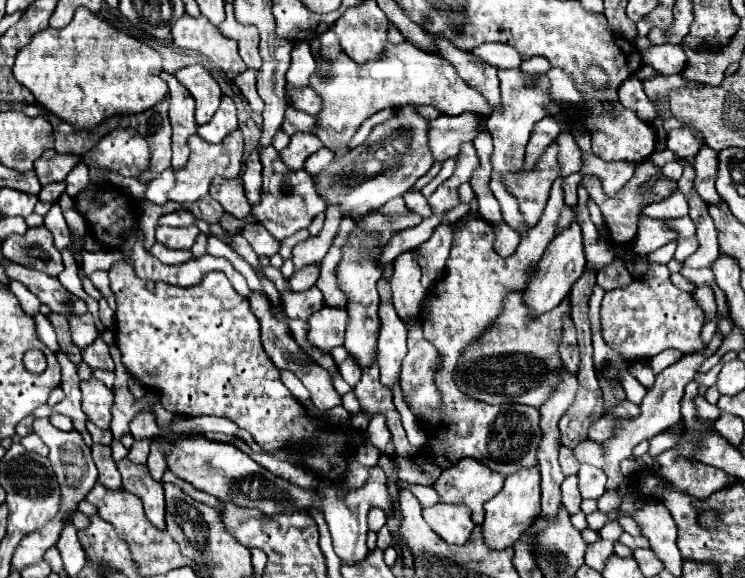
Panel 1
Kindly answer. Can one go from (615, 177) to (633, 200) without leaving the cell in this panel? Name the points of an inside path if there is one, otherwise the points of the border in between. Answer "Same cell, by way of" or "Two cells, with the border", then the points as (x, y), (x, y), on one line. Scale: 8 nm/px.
Two cells, with the border (585, 175), (596, 175), (599, 177), (605, 194), (609, 197), (614, 197), (634, 176), (636, 164)

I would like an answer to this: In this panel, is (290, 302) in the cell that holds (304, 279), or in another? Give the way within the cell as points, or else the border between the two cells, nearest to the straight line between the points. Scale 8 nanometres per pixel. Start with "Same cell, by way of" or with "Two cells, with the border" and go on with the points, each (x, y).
Two cells, with the border (289, 290), (292, 290), (293, 292), (302, 292), (307, 291), (308, 289), (310, 289), (310, 287), (315, 286)

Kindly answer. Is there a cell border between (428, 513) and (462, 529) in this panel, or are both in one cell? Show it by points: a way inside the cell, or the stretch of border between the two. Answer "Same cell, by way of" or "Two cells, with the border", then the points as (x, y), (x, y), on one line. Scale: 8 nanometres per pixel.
Same cell, by way of (445, 530)

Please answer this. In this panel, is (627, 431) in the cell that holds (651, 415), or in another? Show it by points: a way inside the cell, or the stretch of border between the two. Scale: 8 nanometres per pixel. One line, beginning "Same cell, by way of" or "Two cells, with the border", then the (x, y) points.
Same cell, by way of (640, 423)

